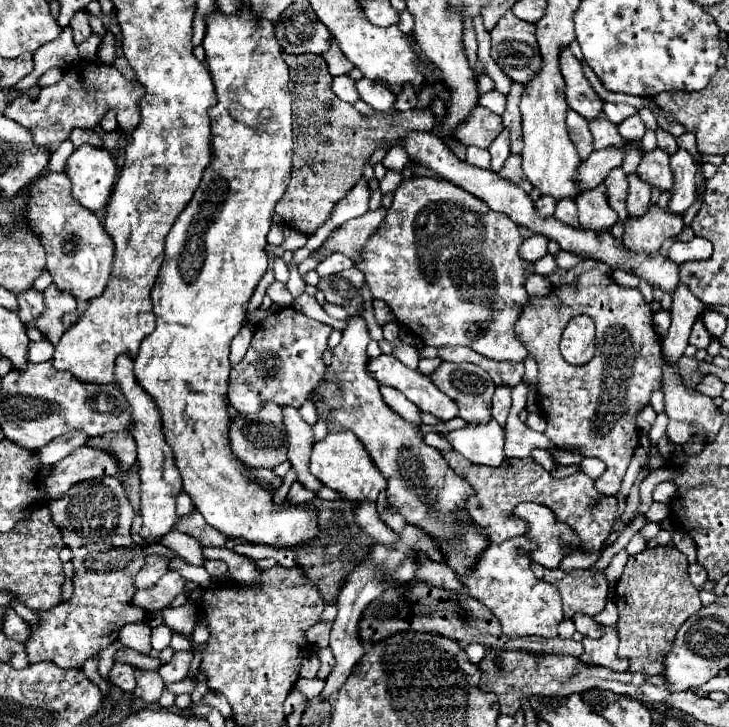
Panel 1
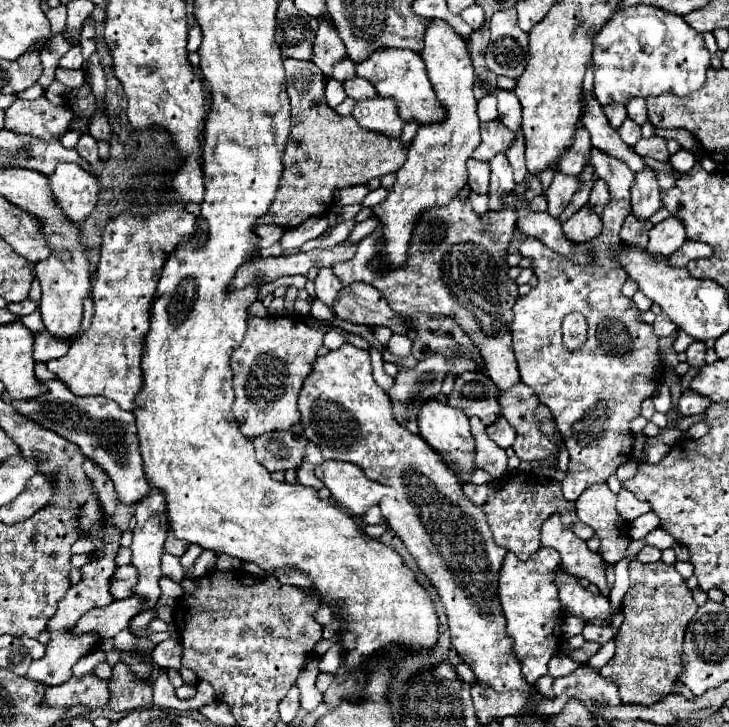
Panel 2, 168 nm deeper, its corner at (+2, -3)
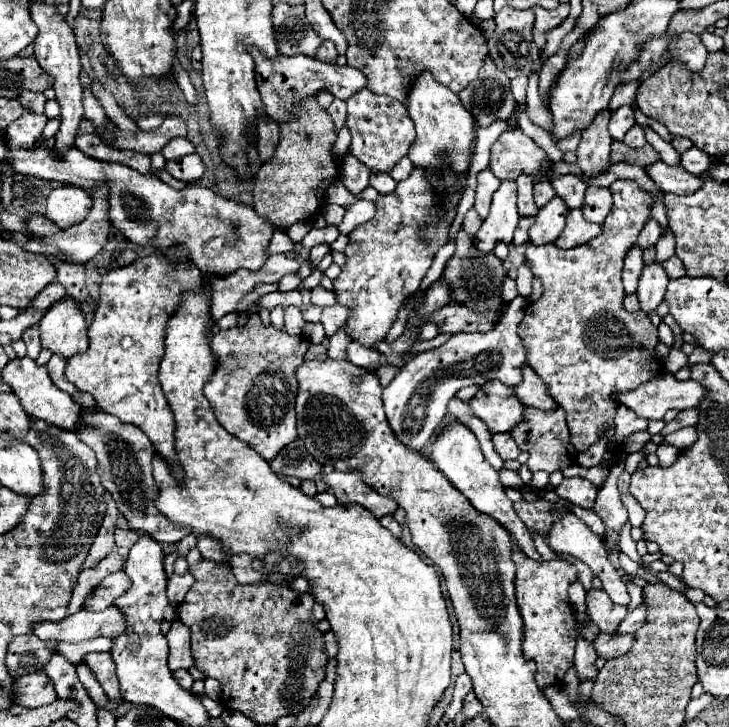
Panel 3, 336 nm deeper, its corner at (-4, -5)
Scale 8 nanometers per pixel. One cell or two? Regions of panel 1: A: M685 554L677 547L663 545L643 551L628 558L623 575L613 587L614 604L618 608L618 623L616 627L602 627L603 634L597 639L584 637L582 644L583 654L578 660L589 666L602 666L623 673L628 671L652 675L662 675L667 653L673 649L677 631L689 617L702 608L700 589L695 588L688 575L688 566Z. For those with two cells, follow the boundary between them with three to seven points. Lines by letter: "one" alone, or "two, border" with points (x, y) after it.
A: two, border (617, 627), (618, 645), (616, 652), (621, 658), (625, 658), (628, 661), (627, 669)

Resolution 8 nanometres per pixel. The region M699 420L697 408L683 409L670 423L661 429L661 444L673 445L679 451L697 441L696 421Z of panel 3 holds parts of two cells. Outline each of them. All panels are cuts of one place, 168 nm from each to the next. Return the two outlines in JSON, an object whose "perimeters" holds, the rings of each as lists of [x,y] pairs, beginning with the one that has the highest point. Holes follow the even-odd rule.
{"perimeters":[[[[697,408],[683,409],[678,412],[677,416],[670,423],[661,429],[661,437],[665,437],[678,429],[683,429],[684,427],[695,427],[696,421],[699,420]]],[[[684,427],[683,429],[678,429],[665,437],[662,438],[661,444],[663,445],[673,445],[679,451],[686,449],[693,445],[697,439],[697,429],[696,427]]]]}

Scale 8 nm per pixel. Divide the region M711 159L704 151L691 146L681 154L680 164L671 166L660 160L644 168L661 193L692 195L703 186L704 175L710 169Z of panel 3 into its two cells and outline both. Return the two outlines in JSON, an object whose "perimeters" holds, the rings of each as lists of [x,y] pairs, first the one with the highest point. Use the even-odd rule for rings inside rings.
{"perimeters":[[[[691,146],[689,150],[681,154],[680,165],[682,165],[688,173],[705,175],[706,171],[710,169],[711,159],[711,156],[704,153],[704,151],[696,149],[695,146]]],[[[660,160],[644,168],[661,193],[692,195],[704,184],[704,175],[688,173],[680,164],[671,166]]]]}

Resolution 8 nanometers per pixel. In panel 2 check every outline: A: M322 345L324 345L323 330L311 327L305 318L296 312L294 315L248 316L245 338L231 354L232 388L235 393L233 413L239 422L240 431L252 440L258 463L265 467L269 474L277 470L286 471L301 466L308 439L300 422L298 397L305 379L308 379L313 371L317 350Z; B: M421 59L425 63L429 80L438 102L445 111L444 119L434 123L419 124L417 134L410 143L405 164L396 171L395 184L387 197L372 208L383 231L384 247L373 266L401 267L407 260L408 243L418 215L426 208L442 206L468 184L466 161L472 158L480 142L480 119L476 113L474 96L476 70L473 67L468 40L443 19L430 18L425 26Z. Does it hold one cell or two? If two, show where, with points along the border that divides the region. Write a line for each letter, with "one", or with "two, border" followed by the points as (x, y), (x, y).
A: two, border (299, 422), (297, 421), (281, 430), (265, 431), (251, 439)
B: one

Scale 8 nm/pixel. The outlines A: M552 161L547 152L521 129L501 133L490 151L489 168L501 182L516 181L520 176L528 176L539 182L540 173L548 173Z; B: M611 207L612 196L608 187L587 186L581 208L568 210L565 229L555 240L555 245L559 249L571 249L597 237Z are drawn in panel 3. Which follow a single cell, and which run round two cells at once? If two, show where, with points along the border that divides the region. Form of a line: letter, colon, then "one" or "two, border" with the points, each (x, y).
A: one
B: two, border (580, 208), (582, 215), (587, 220), (601, 225)

